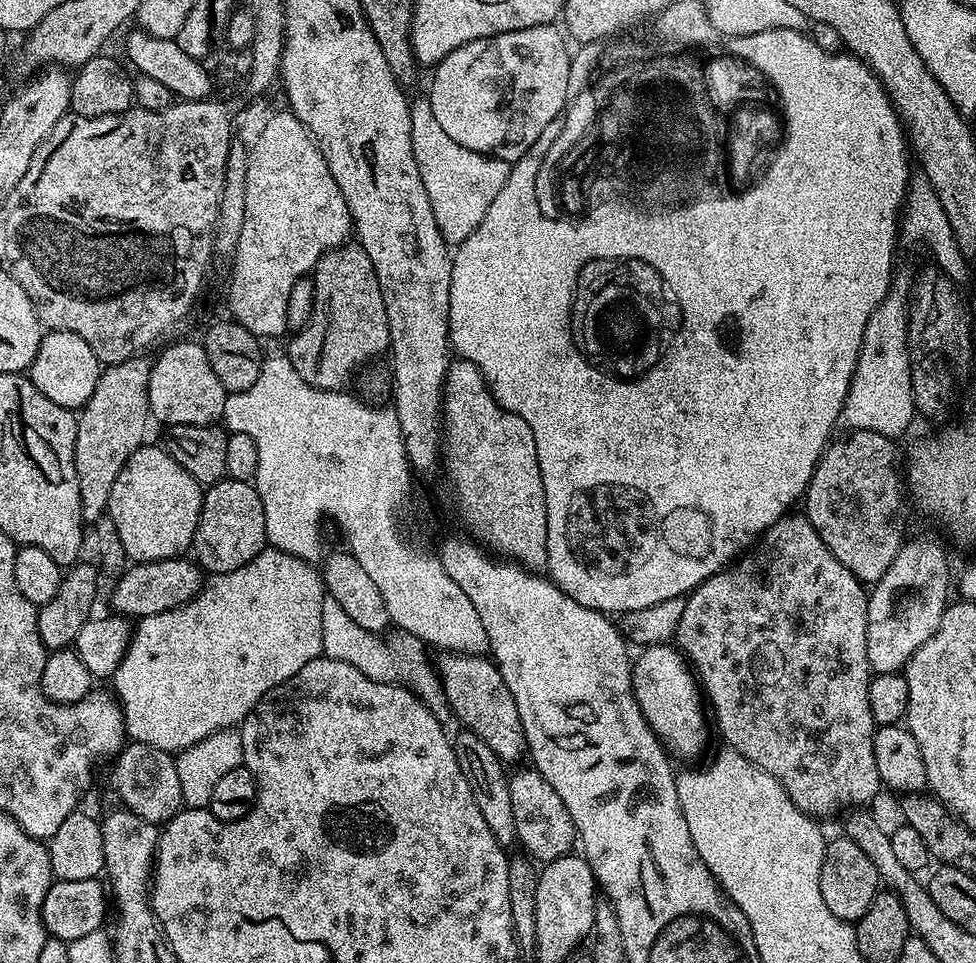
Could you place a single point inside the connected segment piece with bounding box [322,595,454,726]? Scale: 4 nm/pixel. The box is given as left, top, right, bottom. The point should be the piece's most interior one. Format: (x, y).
(402, 659)

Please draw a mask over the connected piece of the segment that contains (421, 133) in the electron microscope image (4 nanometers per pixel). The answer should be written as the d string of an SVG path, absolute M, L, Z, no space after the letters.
M427 98L411 101L410 110L410 142L414 146L414 158L418 162L418 170L422 174L422 182L426 186L426 195L430 198L430 207L434 210L434 222L438 222L438 230L442 238L450 246L455 246L470 238L474 230L478 230L478 222L486 218L486 210L498 198L502 186L506 186L506 178L510 167L509 161L499 160L493 156L487 156L474 150L466 150L459 142L454 142L446 130L434 118L434 110Z

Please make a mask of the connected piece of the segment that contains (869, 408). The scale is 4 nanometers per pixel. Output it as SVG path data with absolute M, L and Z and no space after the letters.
M900 282L893 283L883 302L866 322L860 357L846 394L840 424L848 430L870 430L883 436L900 438L914 417L912 373L908 371L908 298L910 292Z

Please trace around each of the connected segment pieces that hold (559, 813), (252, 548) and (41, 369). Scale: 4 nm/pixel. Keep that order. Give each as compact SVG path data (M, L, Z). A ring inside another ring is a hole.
M517 767L517 772L513 771L508 777L510 806L514 806L516 839L519 847L533 861L546 865L554 858L569 855L577 847L576 827L570 810L566 810L566 802L558 798L554 786L550 786L550 782L546 782L546 778L542 778L542 774L537 772L535 767L522 767Z
M225 478L207 485L191 547L191 551L196 552L195 563L205 573L229 572L238 570L238 566L246 566L246 562L264 551L265 534L266 518L262 514L262 502L255 483Z
M48 330L40 337L38 354L34 354L34 362L30 369L30 379L34 387L42 390L50 402L58 402L58 406L69 410L79 410L85 402L94 394L94 386L98 386L98 378L102 371L100 359L90 350L78 334L58 330Z

